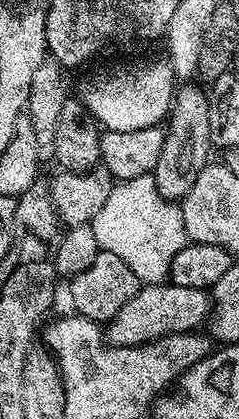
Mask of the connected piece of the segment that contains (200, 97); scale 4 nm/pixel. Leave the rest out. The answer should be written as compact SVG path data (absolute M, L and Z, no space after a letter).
M186 81L175 90L174 102L170 104L168 122L164 127L164 149L160 149L160 161L156 161L152 172L161 197L171 201L181 201L186 196L196 177L200 177L200 169L204 169L212 159L208 133L210 104L207 92L197 86L202 88L197 82Z

